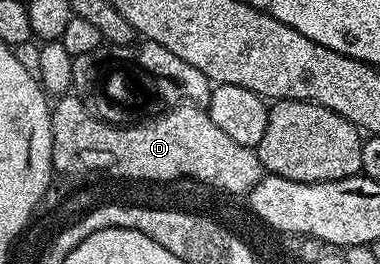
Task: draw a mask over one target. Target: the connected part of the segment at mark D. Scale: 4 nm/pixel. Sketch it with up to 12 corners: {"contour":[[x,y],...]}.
{"contour":[[52,103],[61,170],[192,178],[243,190],[259,156],[200,106],[97,126]]}

